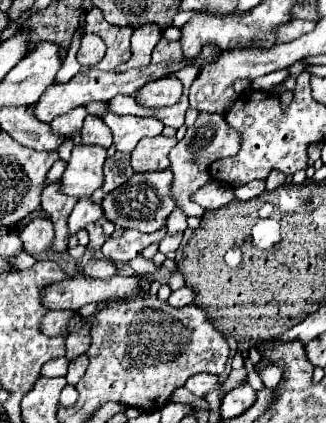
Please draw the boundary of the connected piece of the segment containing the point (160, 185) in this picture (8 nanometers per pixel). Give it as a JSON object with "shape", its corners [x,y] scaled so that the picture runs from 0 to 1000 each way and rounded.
{"shape":[[[528,404],[497,409],[411,409],[387,433],[337,452],[313,470],[313,499],[331,522],[374,541],[423,541],[436,551],[472,551],[509,532],[515,508],[540,494],[540,470],[521,456]]]}

